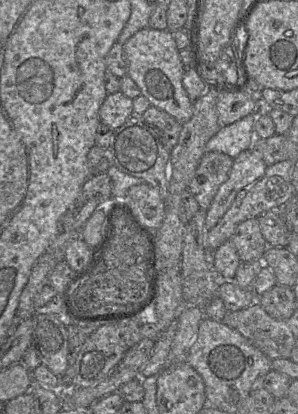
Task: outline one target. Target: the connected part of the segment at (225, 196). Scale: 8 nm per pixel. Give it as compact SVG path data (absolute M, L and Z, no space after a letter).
M249 148L233 159L227 180L219 186L207 210L206 233L218 223L241 191L263 177L266 168L261 153L255 149Z

